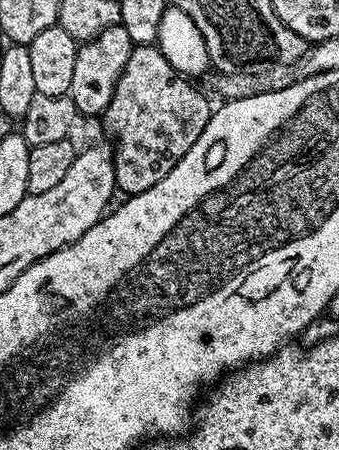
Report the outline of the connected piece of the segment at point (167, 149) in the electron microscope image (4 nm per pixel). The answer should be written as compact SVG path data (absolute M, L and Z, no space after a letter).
M135 45L132 49L104 112L106 127L114 134L114 182L119 192L139 195L152 189L156 181L164 181L204 133L212 106L205 93L190 83L193 82L180 75L156 45Z

